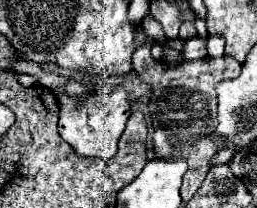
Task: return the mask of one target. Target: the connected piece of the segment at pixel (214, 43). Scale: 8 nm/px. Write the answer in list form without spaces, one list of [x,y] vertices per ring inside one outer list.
[[[209,36],[207,38],[207,56],[221,56],[223,48],[225,48],[223,38],[219,38],[219,36]]]

